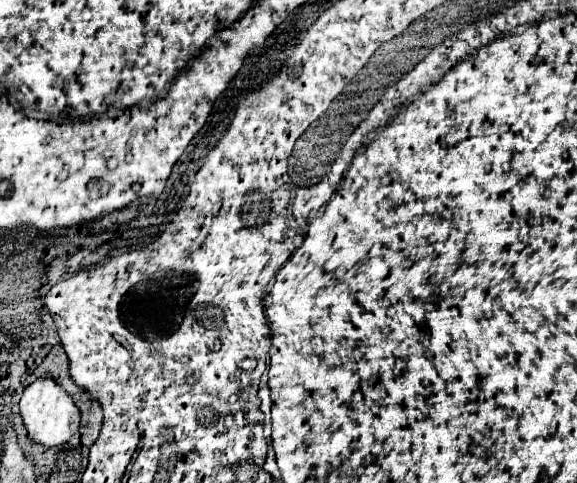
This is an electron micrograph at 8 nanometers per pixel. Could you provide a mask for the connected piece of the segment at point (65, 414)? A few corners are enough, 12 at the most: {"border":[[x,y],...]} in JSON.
{"border":[[51,378],[19,402],[33,444],[57,448],[79,430],[79,408]]}

